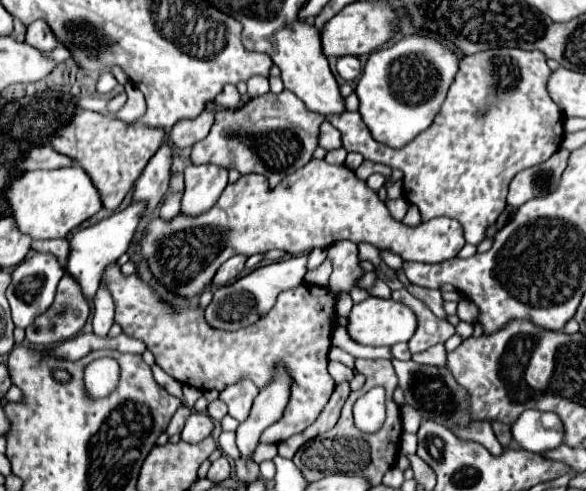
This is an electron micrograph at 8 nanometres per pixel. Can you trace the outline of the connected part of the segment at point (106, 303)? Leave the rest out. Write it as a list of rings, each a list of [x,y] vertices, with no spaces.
[[[101,285],[95,299],[93,299],[93,333],[105,337],[113,325],[113,299],[109,291]]]

